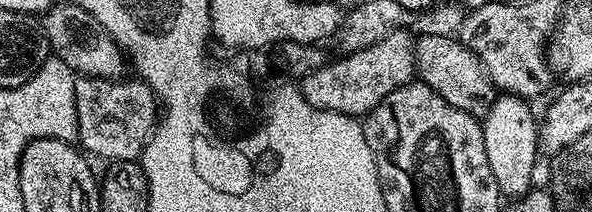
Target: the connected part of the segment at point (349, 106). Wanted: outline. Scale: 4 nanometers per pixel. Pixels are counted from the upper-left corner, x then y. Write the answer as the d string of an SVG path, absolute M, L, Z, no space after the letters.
M404 31L389 32L383 40L370 45L367 49L359 49L355 53L336 57L336 62L328 61L318 66L312 74L307 74L301 79L301 93L303 99L312 110L331 110L335 114L349 115L359 118L370 114L371 110L399 86L406 85L414 75L414 43Z

